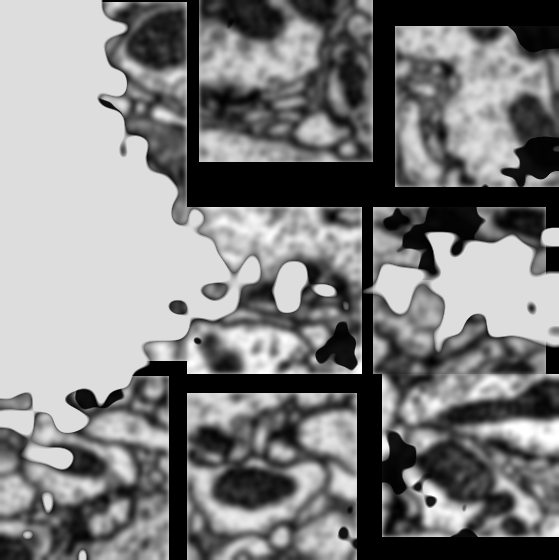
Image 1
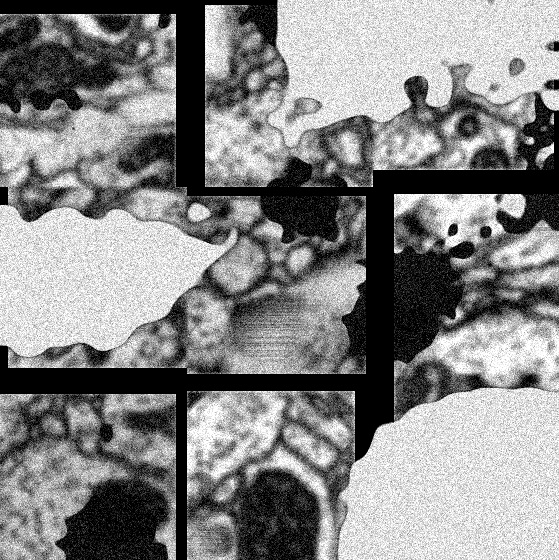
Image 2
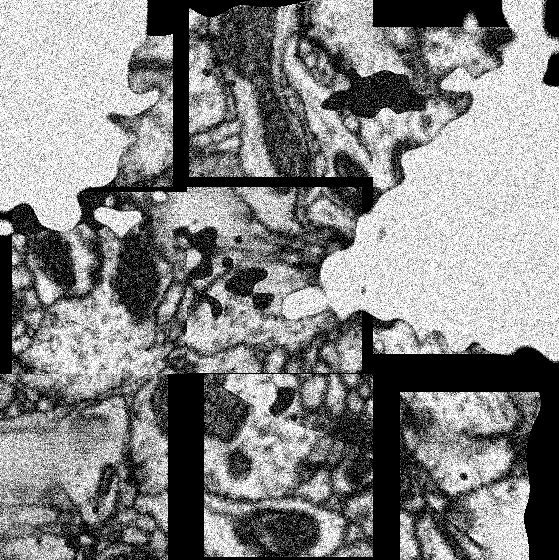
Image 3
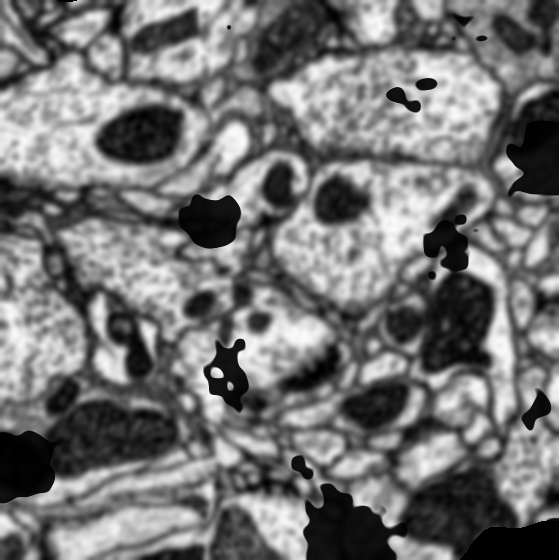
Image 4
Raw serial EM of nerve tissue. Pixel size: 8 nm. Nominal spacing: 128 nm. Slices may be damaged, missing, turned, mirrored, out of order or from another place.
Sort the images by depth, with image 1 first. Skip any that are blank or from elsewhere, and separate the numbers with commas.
1, 3, 2, 4

